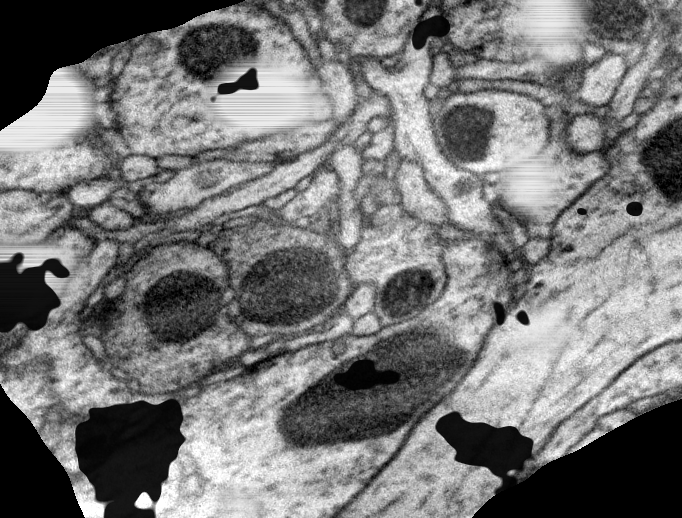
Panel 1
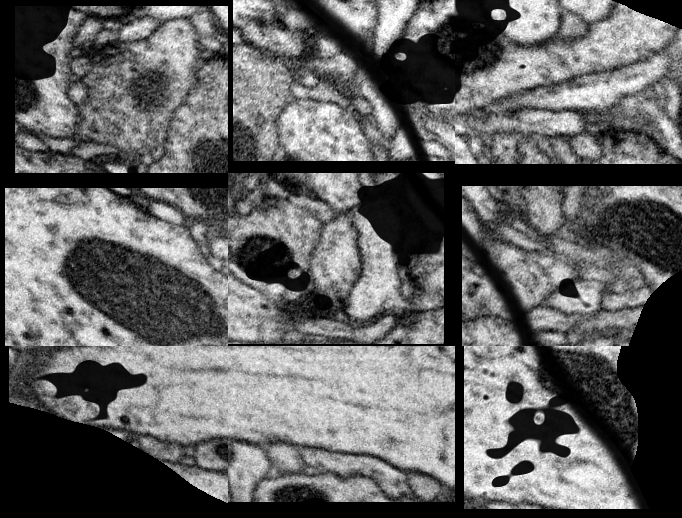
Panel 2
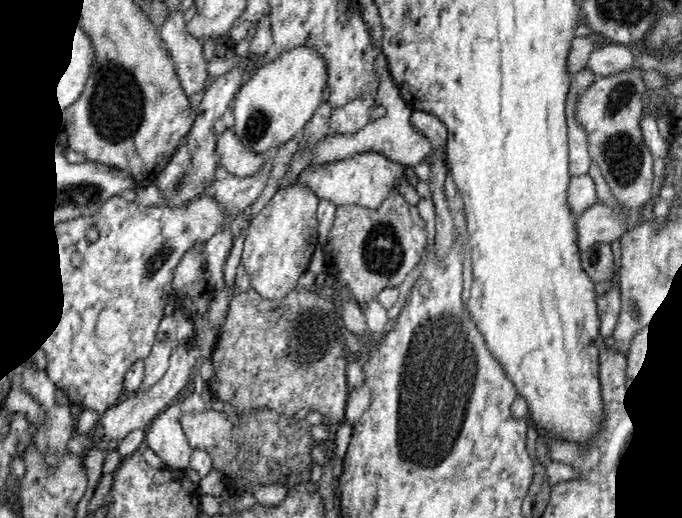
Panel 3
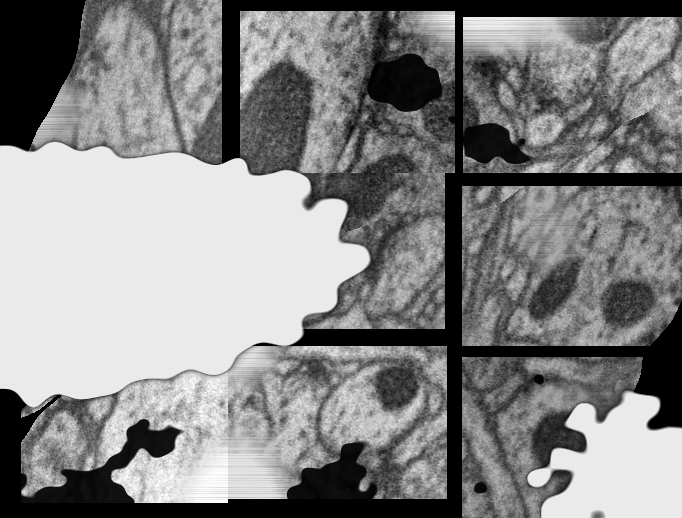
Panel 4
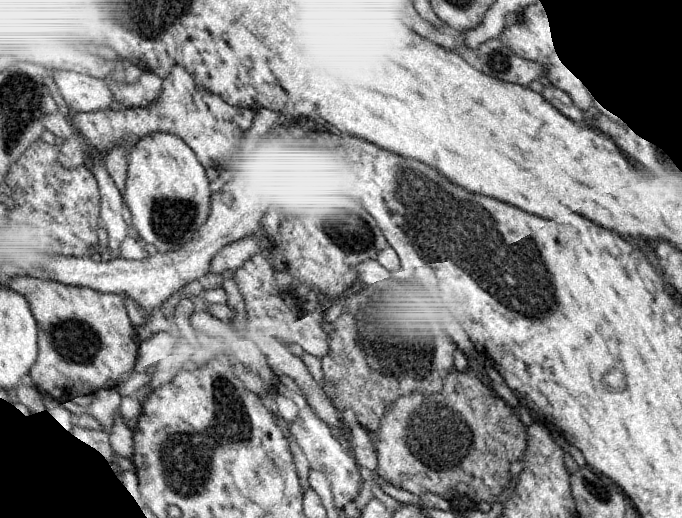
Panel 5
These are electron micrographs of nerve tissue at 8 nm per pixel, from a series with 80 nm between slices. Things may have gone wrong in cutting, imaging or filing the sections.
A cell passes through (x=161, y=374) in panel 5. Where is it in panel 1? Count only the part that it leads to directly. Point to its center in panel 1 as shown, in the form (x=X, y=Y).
(x=337, y=81)

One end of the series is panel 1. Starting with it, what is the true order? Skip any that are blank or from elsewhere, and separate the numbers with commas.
1, 5, 4, 2, 3

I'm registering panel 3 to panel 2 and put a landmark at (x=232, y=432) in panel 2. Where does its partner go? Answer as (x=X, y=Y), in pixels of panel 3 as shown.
(x=576, y=245)

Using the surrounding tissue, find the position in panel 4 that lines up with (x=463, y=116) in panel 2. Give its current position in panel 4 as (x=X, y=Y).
(x=489, y=454)

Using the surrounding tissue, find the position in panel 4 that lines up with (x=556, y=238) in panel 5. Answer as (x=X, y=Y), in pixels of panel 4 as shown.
(x=201, y=93)

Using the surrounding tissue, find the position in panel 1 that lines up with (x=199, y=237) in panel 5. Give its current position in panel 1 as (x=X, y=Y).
(x=436, y=148)

